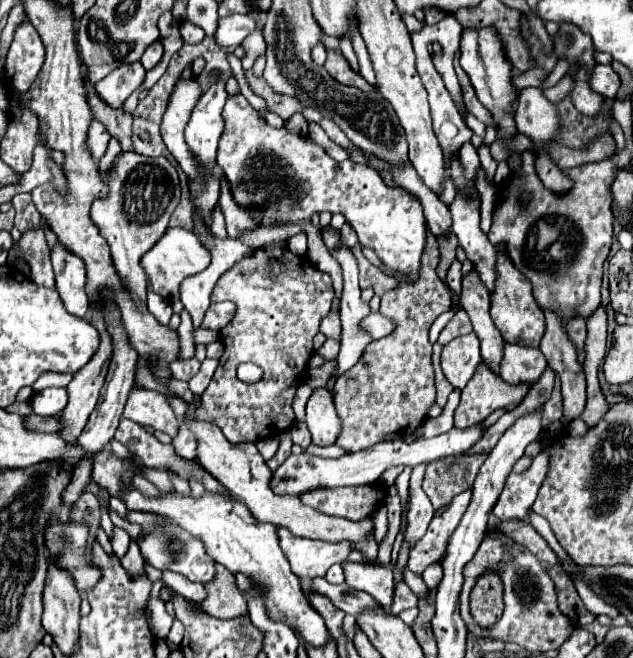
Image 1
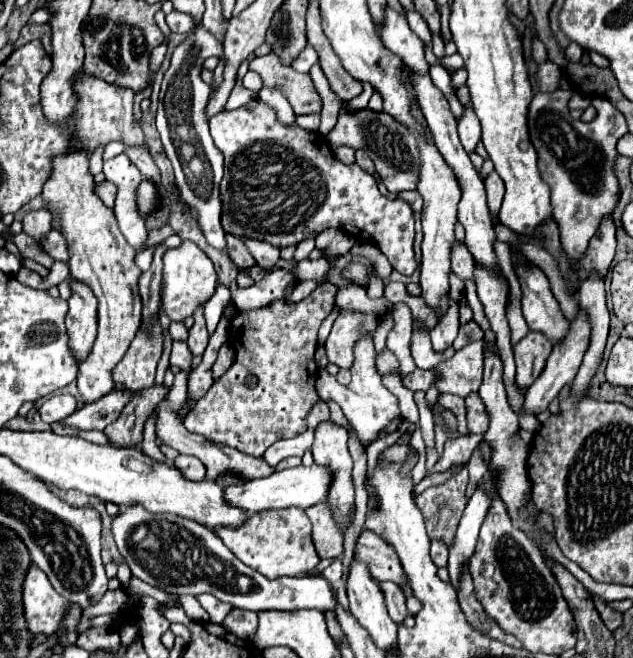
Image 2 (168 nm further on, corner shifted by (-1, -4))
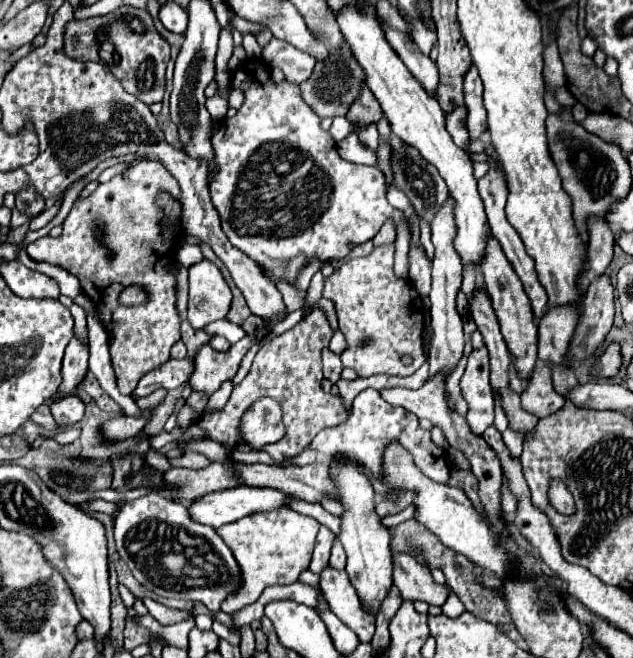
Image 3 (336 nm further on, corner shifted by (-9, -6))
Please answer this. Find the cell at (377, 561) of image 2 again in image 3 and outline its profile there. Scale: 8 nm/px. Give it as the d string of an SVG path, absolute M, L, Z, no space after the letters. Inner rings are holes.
M392 553L392 563L394 563L394 585L398 587L404 599L410 601L420 599L426 601L428 605L438 607L444 605L448 589L446 585L438 585L428 569L424 569L406 553Z

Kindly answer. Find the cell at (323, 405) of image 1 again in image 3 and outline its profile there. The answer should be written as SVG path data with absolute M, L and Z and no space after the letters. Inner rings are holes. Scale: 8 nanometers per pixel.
M336 453L330 457L328 463L330 469L330 479L336 485L338 491L338 501L344 507L340 515L340 533L338 539L344 545L348 565L346 573L350 577L350 583L354 585L360 601L368 609L372 617L380 613L380 607L384 599L388 597L392 589L392 557L390 557L390 533L384 529L380 523L380 517L376 513L376 503L374 503L374 489L368 477L360 471L360 465L350 457L348 453Z

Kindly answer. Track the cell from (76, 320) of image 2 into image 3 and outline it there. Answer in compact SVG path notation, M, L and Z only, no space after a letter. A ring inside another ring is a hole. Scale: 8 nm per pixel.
M74 335L66 347L66 355L62 361L64 385L60 385L60 393L72 393L72 389L86 377L88 359L90 359L90 345Z

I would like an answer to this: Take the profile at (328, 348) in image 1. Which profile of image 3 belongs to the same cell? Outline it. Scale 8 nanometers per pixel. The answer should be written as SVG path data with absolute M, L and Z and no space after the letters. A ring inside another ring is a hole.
M394 245L374 247L374 251L368 257L358 257L346 261L336 273L324 279L324 297L332 299L336 303L336 315L340 323L340 331L346 337L346 349L340 353L344 367L352 367L358 377L370 377L370 375L398 375L406 377L412 375L416 369L424 365L424 353L422 353L422 329L424 329L424 305L416 289L412 289L412 283L404 283L394 275ZM408 355L412 359L410 365L402 363L402 357Z

